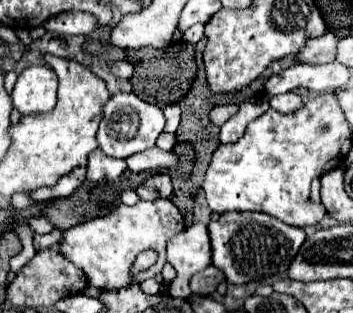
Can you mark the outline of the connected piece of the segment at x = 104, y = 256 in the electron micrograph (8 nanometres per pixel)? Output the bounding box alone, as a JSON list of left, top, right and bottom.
[60,200,184,290]

